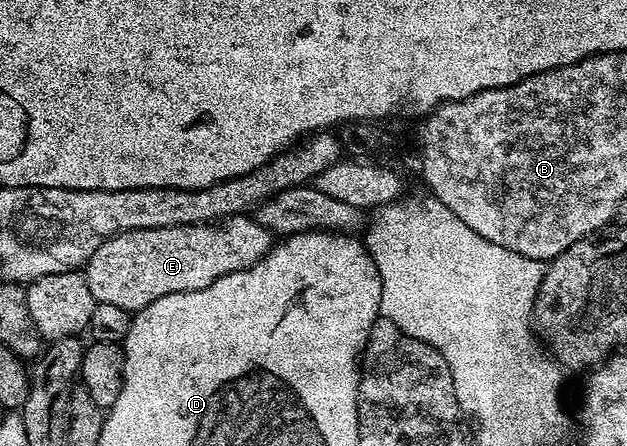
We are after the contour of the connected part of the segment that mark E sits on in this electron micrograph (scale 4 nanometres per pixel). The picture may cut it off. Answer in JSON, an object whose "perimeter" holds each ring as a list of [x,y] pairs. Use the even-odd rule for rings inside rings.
{"perimeter":[[[236,216],[224,221],[222,224],[204,224],[201,226],[166,226],[165,228],[137,228],[129,232],[121,232],[114,234],[109,240],[105,240],[105,244],[101,244],[101,248],[97,248],[97,252],[93,252],[93,256],[87,261],[85,273],[87,283],[89,284],[89,292],[93,292],[96,302],[104,302],[105,304],[117,304],[117,308],[125,308],[132,312],[145,308],[149,304],[153,304],[153,300],[161,300],[161,296],[169,296],[173,292],[193,292],[205,288],[209,284],[213,284],[213,280],[217,280],[221,276],[225,276],[229,272],[241,272],[247,270],[253,264],[257,264],[257,260],[261,260],[269,253],[273,245],[273,235],[270,230],[266,230],[261,224],[257,224],[254,217]]]}

